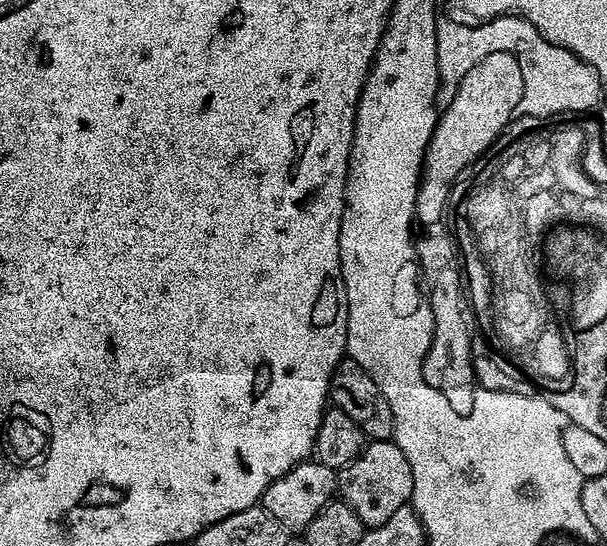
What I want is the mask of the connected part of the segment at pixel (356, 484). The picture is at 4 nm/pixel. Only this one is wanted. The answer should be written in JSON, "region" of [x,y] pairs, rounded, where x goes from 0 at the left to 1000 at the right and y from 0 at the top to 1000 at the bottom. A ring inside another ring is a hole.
{"region":[[[614,806],[601,811],[590,839],[577,846],[567,857],[558,859],[554,875],[558,914],[590,941],[590,949],[600,960],[601,969],[629,963],[644,949],[654,934],[662,934],[679,914],[682,897],[682,868],[675,868],[675,846],[669,846],[669,832],[646,806]]]}

